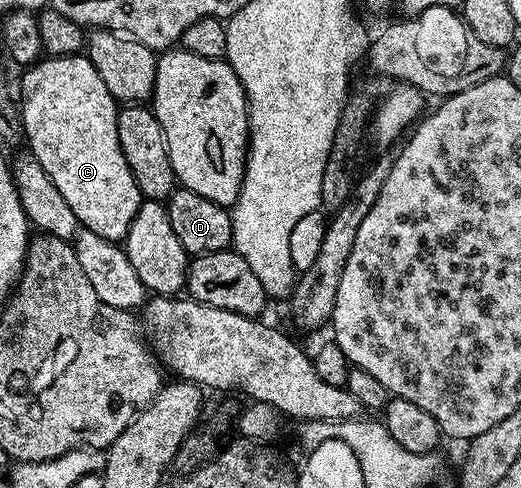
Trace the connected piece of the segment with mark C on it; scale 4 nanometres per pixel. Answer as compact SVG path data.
M79 53L61 58L45 57L36 65L27 67L23 74L18 105L27 149L36 157L38 164L46 168L46 176L54 180L54 188L62 192L66 204L70 204L70 212L74 212L83 229L102 236L102 240L123 243L130 232L130 224L134 224L142 195L138 184L134 184L126 156L122 156L122 144L118 144L118 103L110 96L106 84L102 84L98 68L94 68L87 56Z

